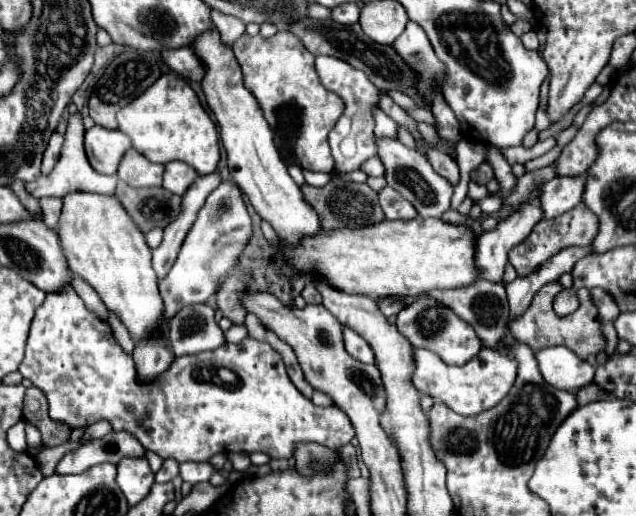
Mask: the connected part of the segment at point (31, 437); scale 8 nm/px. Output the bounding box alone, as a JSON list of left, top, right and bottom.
[25,421,42,448]

